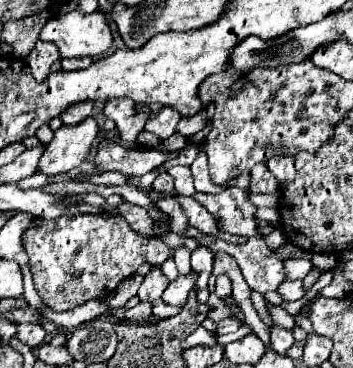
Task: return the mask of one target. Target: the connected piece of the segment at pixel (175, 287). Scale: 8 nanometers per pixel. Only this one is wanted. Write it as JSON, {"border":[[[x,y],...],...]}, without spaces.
{"border":[[[190,273],[190,275],[180,275],[176,281],[172,281],[166,291],[162,293],[162,301],[164,303],[170,303],[170,305],[178,305],[182,307],[186,303],[186,297],[188,297],[188,291],[194,287],[196,283],[196,273]]]}

